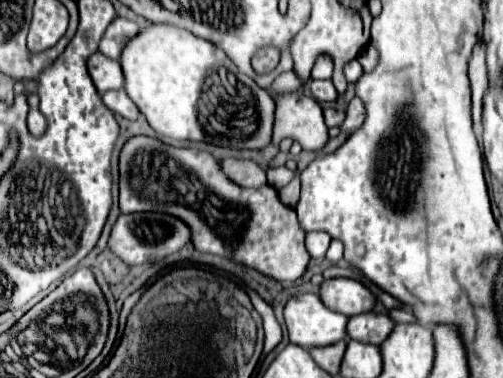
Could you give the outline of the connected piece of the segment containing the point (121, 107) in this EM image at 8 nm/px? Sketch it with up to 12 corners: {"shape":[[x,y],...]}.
{"shape":[[105,92],[103,104],[123,118],[137,120],[139,108],[123,92]]}

